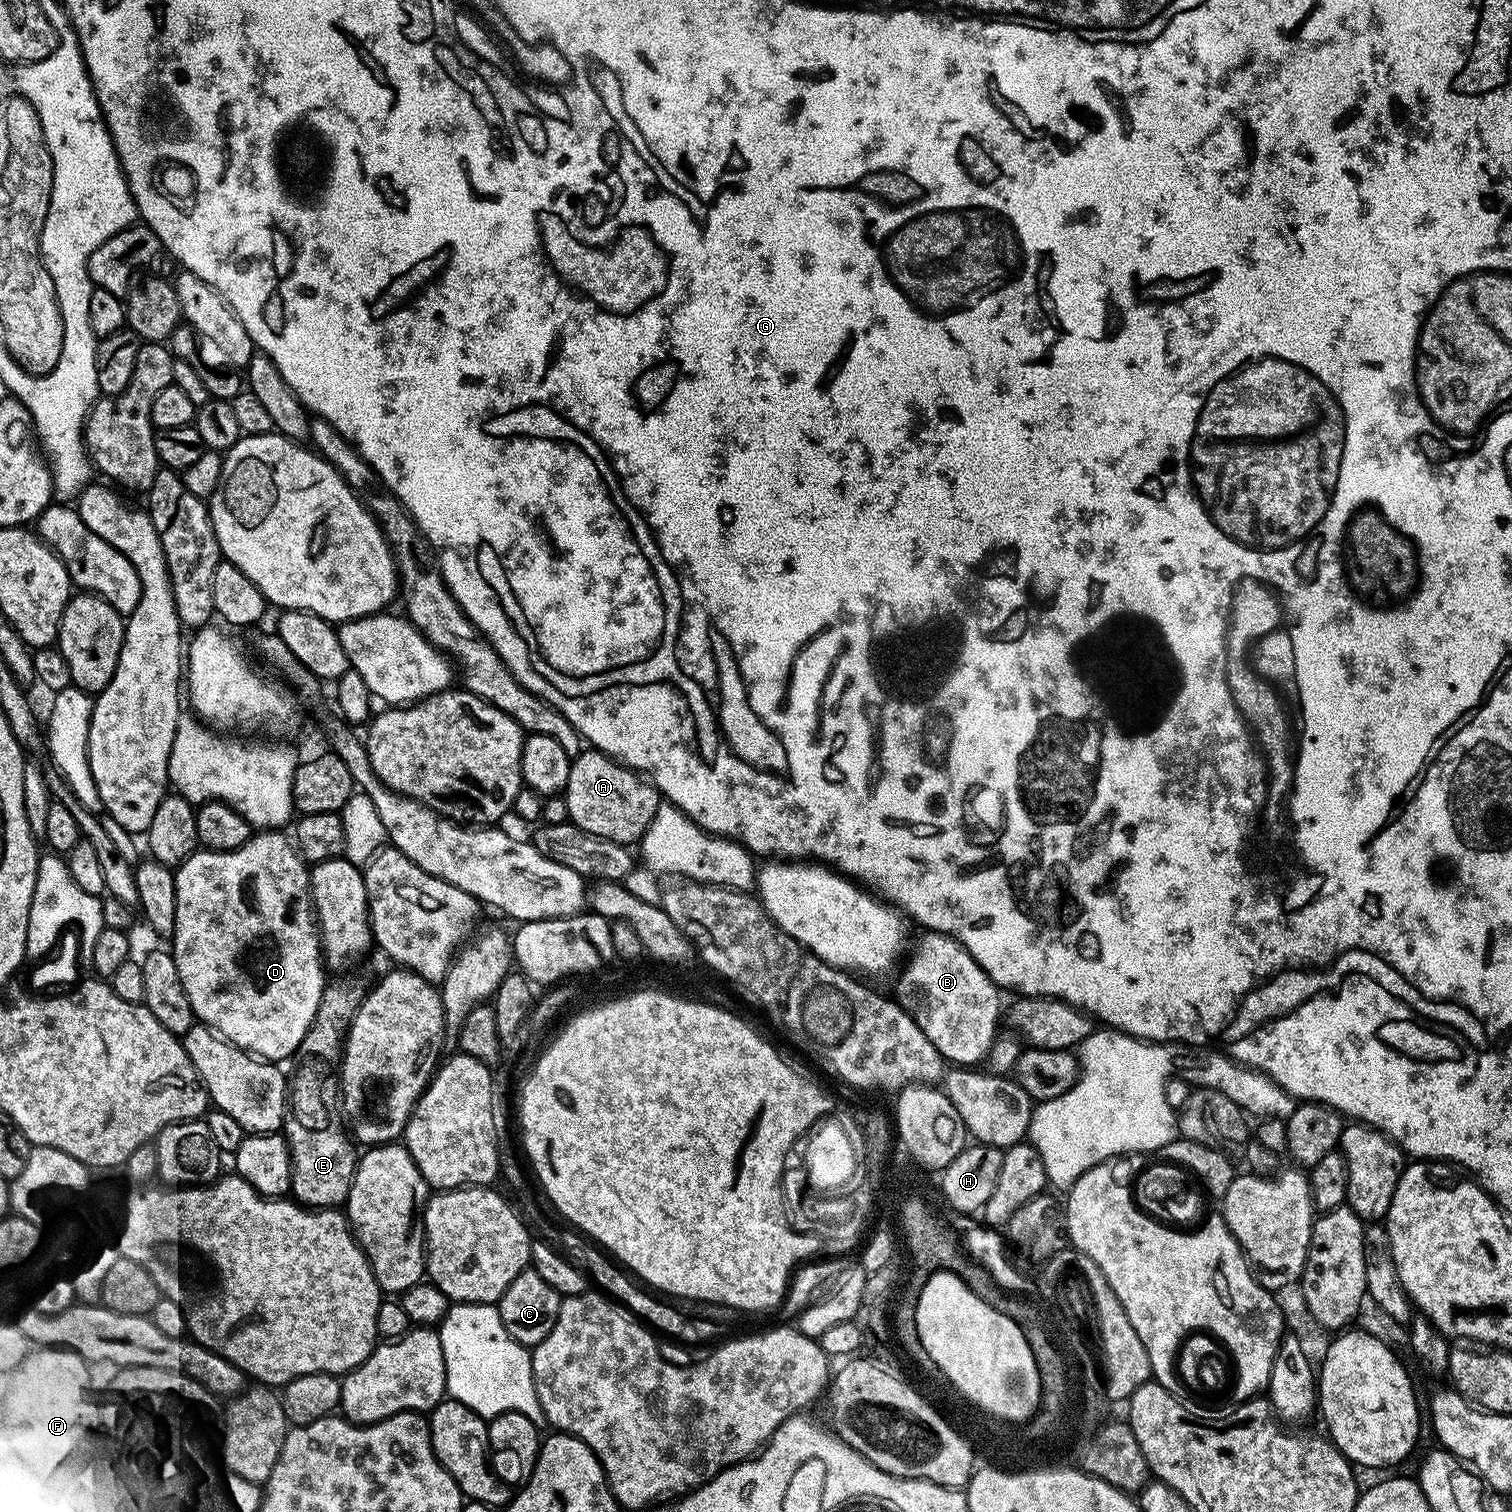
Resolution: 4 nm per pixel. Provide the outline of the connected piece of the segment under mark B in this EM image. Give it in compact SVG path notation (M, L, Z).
M929 932L923 933L924 937L917 942L916 945L911 945L910 955L907 957L906 963L899 969L900 977L896 980L896 993L894 993L895 999L898 1001L901 1008L905 1012L908 1012L914 1018L914 1022L922 1030L922 1034L926 1034L926 1038L930 1038L930 1042L934 1042L934 1046L939 1050L941 1056L945 1061L952 1066L980 1066L988 1059L988 1051L990 1046L995 1042L998 1035L998 1027L996 1023L1001 1023L1002 1020L1002 1004L1000 1008L1000 996L1002 996L1001 989L996 987L996 983L990 979L986 974L986 970L982 970L982 966L978 966L978 962L974 962L974 958L964 949L964 947L958 943L958 941L952 937L942 934L941 932Z

